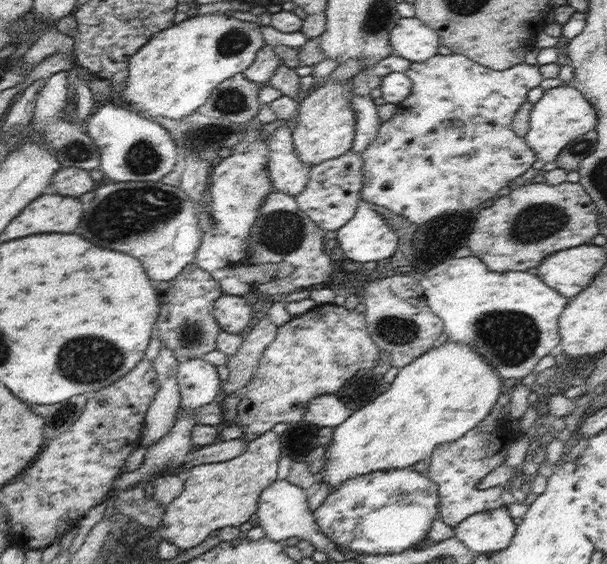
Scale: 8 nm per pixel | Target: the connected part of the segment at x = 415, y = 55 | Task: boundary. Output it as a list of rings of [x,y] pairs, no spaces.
[[[403,17],[390,31],[390,46],[394,53],[411,62],[427,61],[437,54],[439,35],[417,17]]]

